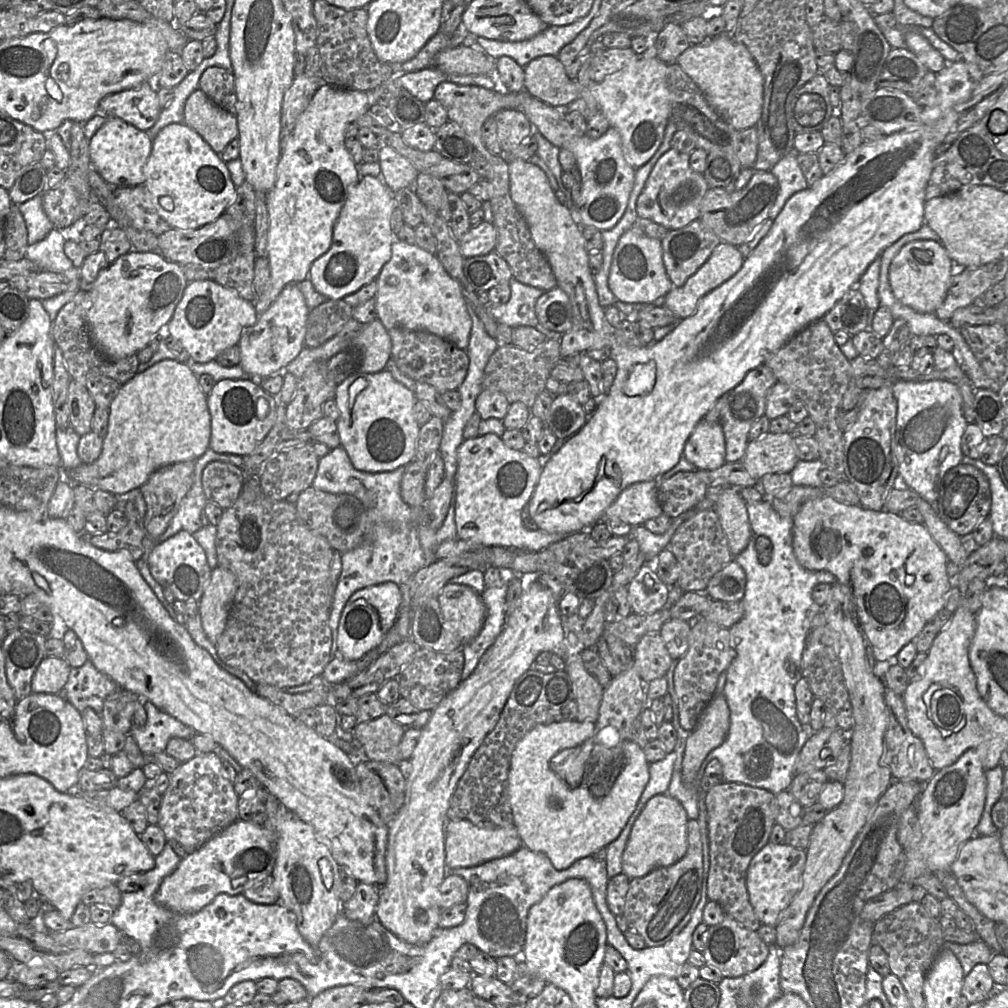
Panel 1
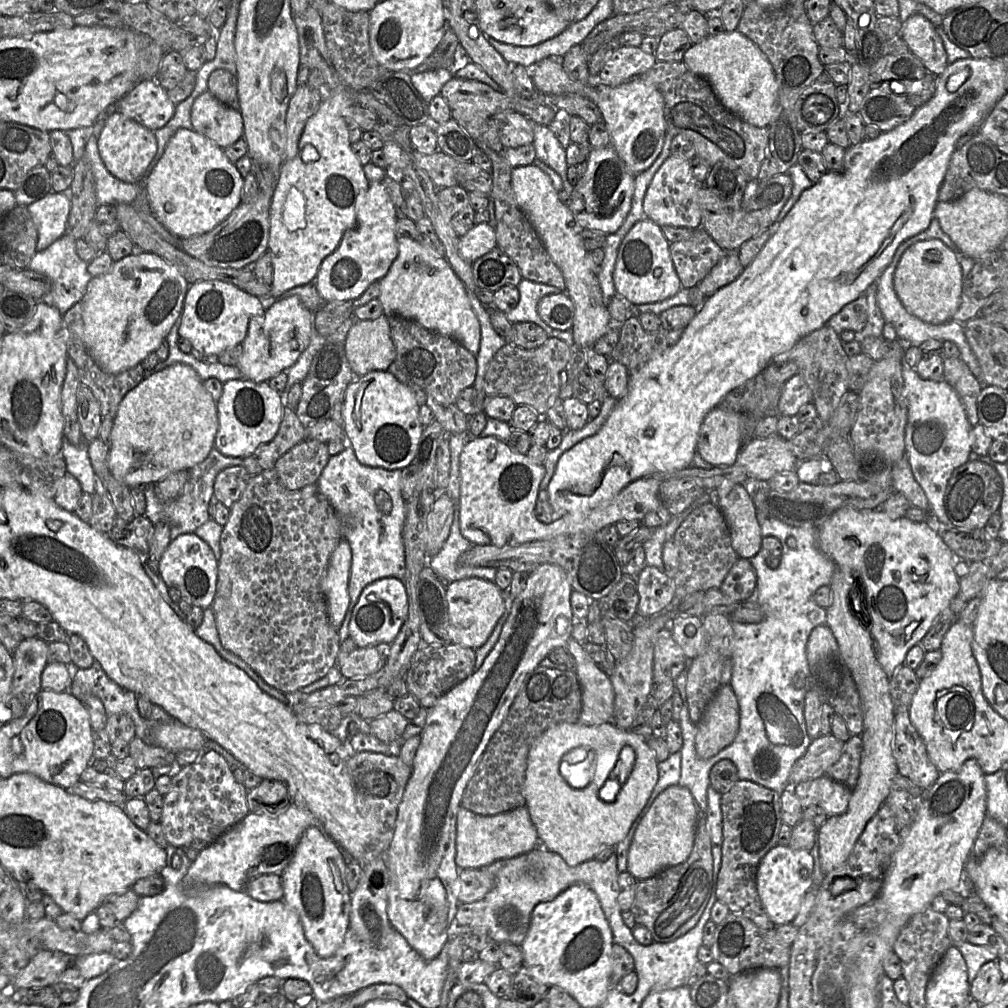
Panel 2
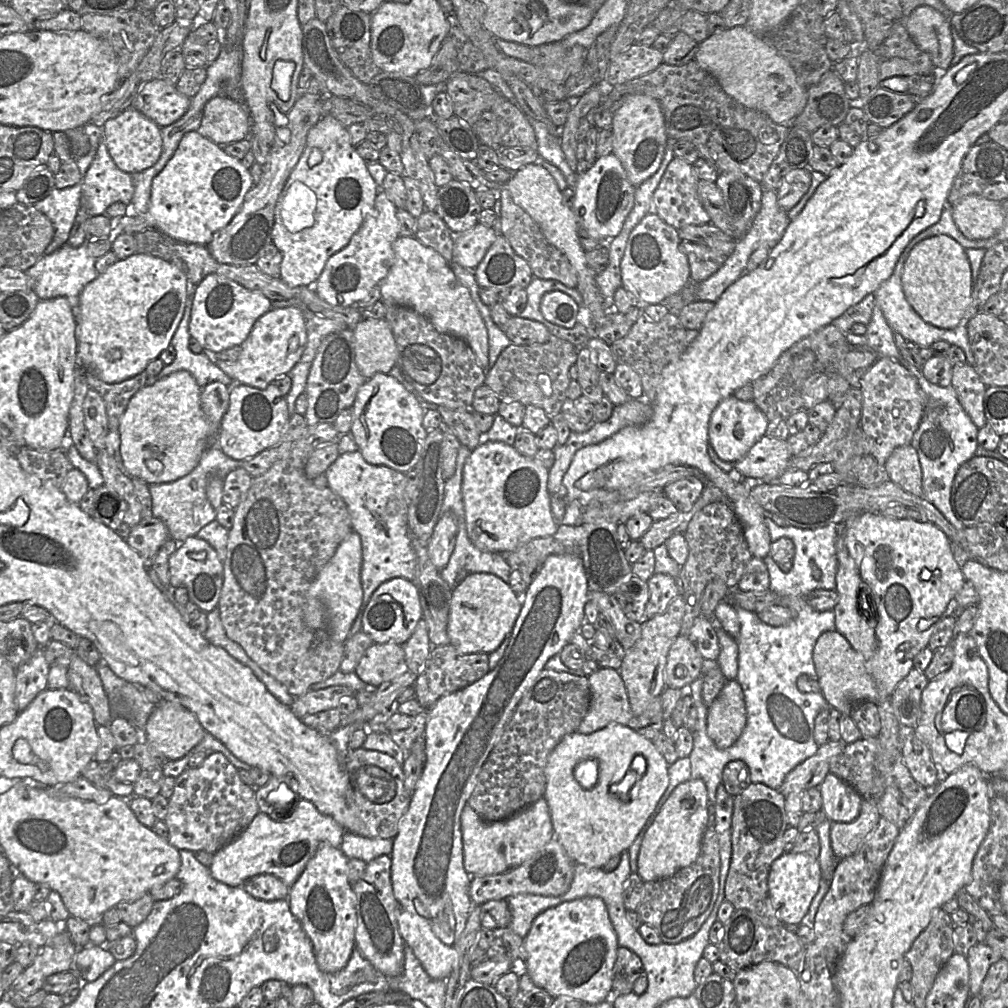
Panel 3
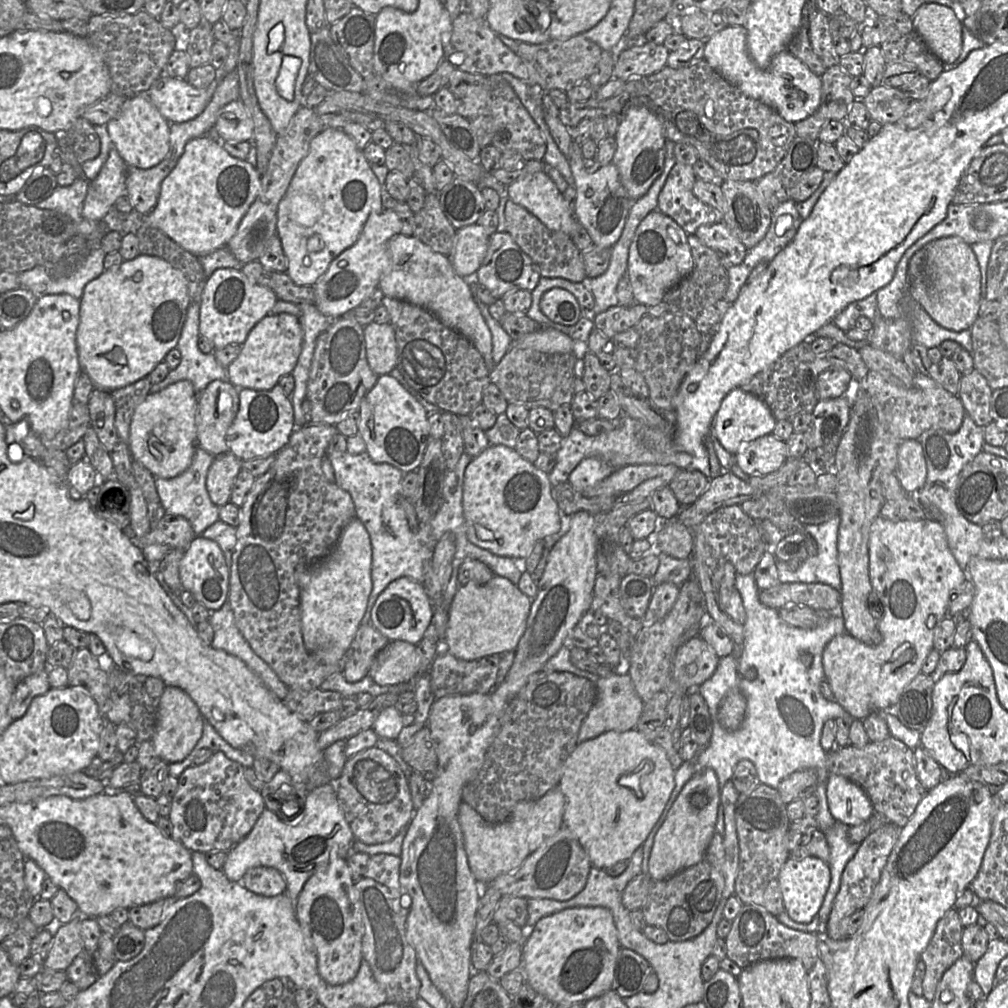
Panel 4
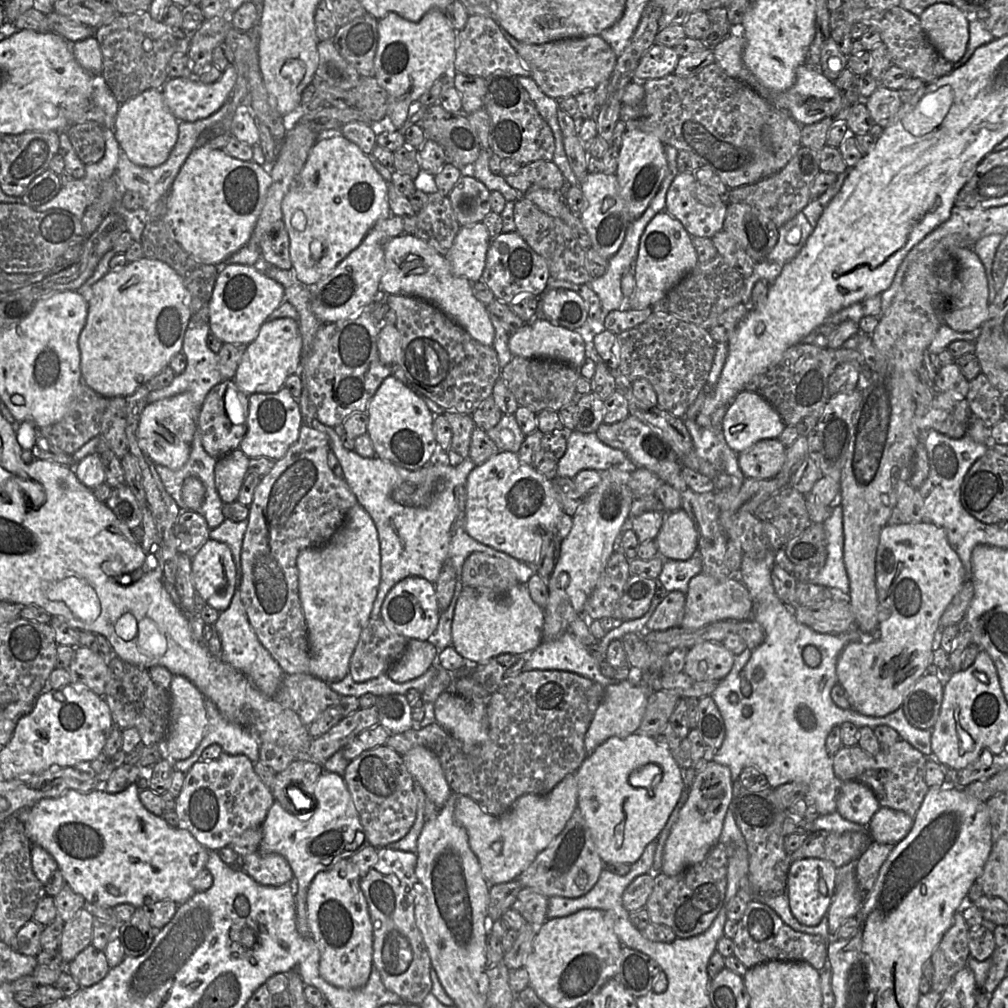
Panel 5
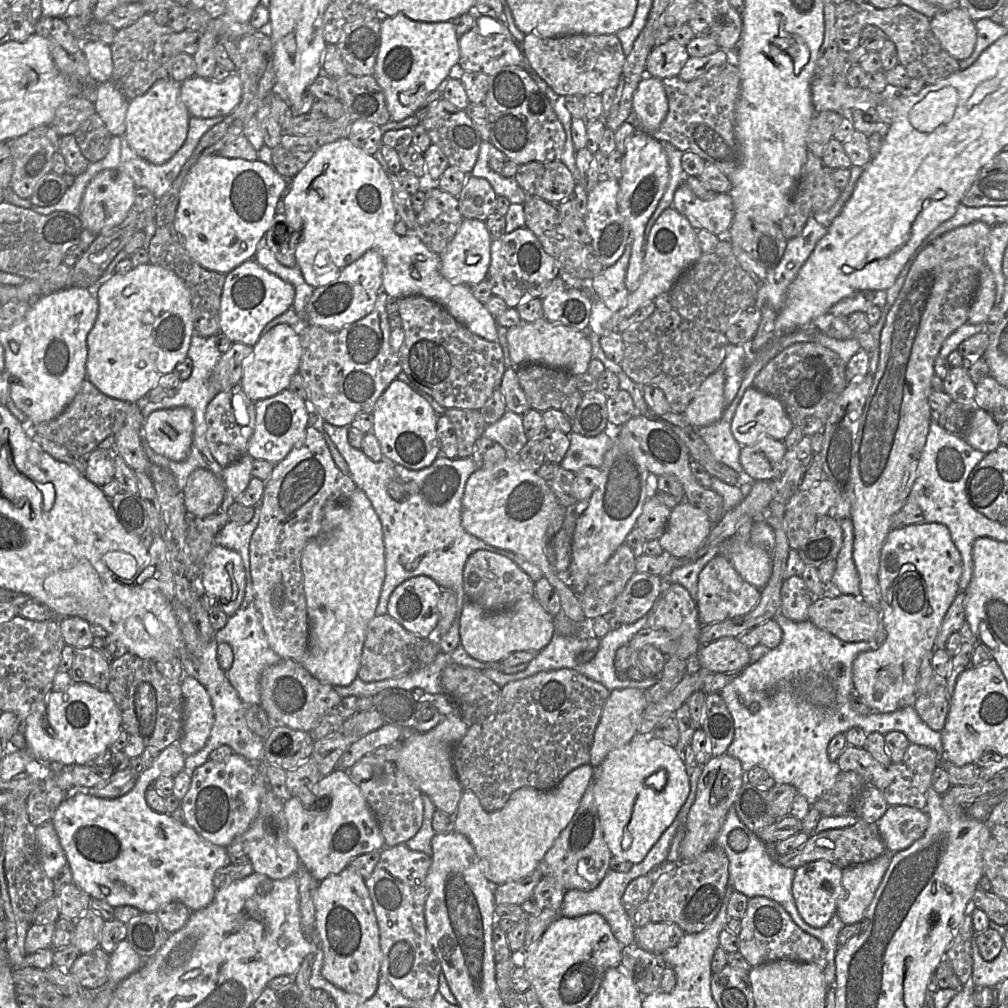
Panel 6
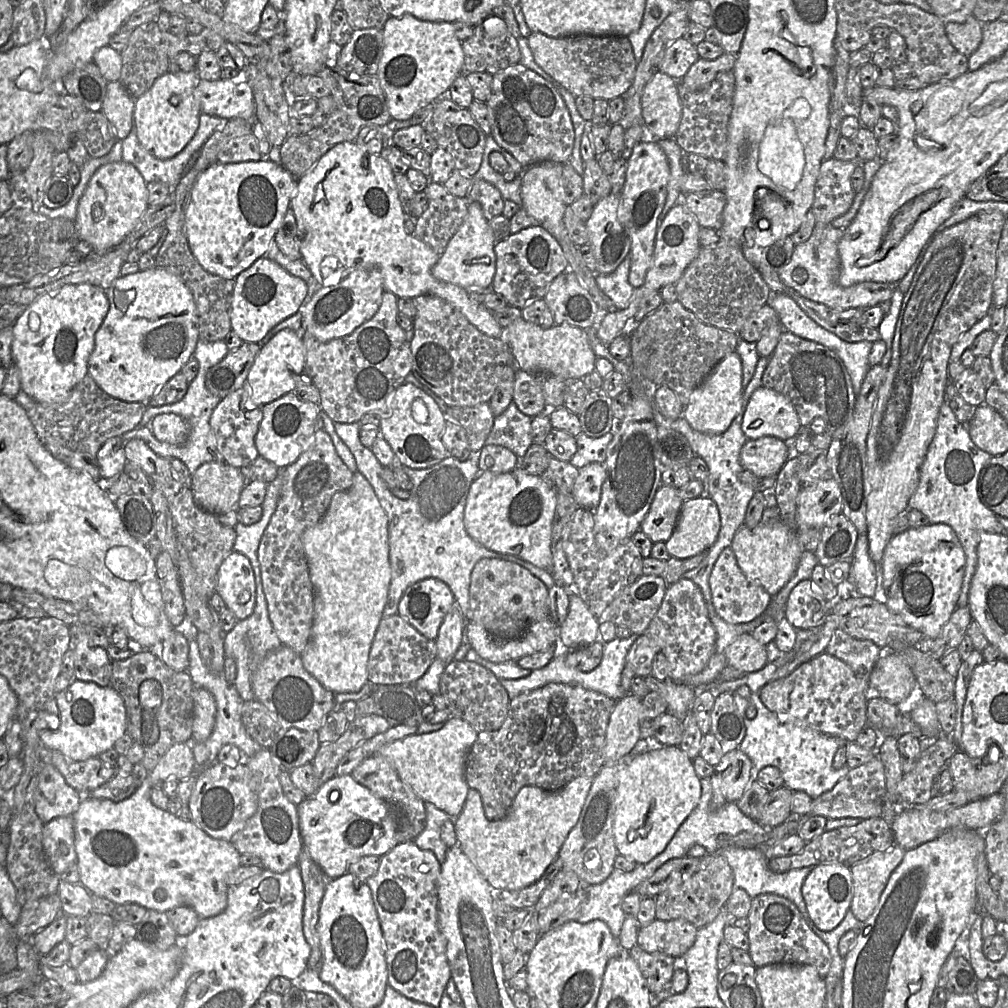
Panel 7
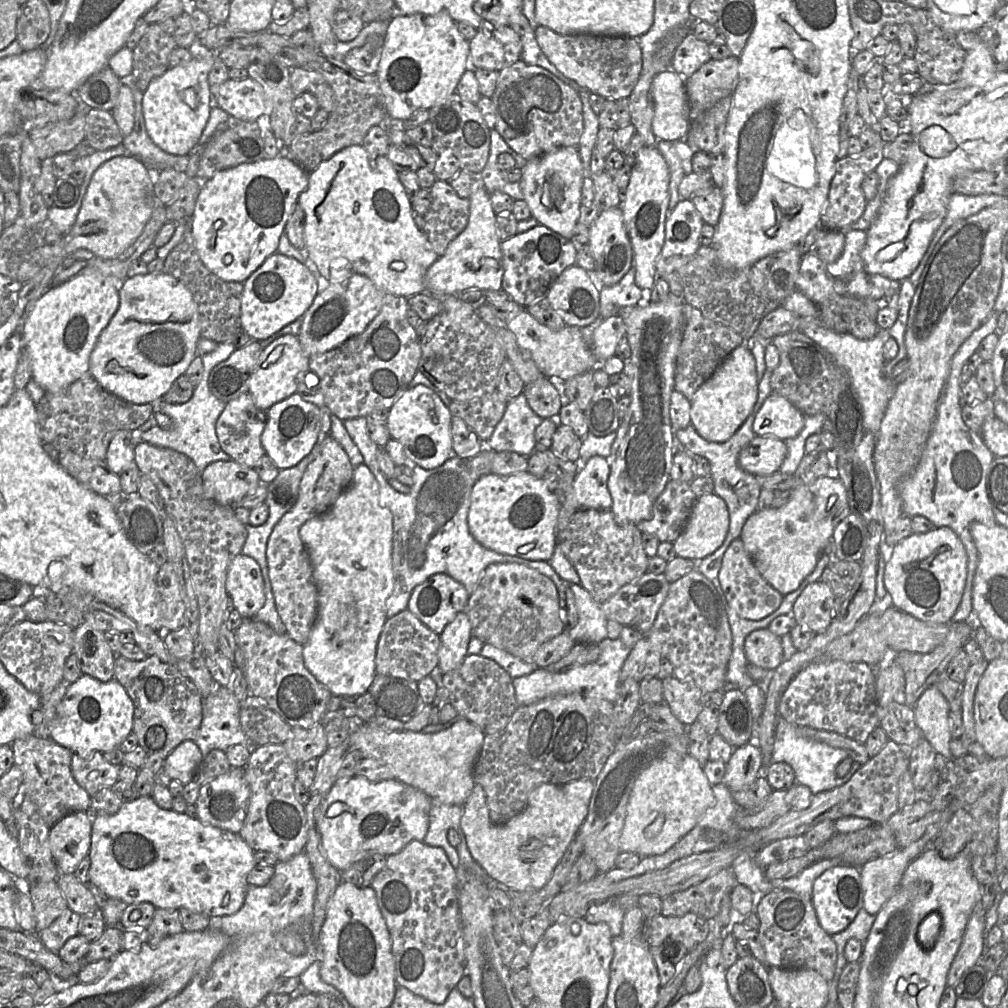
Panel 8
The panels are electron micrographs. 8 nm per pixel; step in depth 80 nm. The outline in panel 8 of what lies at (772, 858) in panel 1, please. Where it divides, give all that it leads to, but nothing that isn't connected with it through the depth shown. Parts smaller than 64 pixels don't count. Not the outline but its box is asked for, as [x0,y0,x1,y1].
[810,865,864,935]

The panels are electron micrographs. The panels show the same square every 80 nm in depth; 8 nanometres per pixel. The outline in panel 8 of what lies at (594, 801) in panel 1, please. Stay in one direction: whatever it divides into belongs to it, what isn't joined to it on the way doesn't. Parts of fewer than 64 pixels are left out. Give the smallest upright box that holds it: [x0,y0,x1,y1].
[619,754,712,857]

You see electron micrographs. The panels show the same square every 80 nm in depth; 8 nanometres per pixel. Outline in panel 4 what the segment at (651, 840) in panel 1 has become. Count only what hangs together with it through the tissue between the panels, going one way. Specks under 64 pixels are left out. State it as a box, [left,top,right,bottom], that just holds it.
[647,768,720,880]

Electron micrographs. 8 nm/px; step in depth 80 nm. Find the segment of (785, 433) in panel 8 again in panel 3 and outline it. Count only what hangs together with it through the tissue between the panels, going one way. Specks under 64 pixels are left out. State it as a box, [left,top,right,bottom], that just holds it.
[708,395,768,463]

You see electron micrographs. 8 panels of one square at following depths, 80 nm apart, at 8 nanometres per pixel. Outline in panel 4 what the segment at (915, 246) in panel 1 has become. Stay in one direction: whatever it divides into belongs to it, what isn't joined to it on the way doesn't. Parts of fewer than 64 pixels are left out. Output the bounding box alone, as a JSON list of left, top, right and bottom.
[909,237,981,332]

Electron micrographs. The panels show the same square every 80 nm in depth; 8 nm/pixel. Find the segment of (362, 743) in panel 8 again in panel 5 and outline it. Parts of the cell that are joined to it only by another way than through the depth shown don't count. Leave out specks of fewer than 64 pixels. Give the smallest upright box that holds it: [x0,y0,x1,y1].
[402,746,452,809]

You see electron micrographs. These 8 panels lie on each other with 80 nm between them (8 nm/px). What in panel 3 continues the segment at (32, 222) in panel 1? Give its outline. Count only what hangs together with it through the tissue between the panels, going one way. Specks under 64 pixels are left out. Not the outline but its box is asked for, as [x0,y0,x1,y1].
[33,182,82,255]

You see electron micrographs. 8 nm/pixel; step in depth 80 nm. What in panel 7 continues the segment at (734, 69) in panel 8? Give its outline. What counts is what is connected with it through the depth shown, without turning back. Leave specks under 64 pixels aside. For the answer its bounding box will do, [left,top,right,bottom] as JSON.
[680,52,736,90]

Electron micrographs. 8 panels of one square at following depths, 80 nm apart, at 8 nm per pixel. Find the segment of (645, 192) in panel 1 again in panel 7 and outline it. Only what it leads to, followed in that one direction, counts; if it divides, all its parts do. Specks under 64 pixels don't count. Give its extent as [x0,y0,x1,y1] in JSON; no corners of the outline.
[682,190,726,231]

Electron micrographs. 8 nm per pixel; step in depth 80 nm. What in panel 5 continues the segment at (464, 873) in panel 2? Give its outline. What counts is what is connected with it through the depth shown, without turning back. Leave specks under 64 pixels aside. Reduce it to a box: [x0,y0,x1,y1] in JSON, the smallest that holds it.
[516,808,605,898]

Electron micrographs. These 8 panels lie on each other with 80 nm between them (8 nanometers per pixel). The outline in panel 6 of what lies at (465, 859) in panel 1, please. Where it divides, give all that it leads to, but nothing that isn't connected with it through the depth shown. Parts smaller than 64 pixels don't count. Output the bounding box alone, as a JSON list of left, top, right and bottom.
[453,764,595,886]

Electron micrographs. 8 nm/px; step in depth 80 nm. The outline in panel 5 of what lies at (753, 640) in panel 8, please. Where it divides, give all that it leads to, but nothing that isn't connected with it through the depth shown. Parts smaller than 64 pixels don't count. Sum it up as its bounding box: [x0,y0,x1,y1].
[683,641,735,681]

